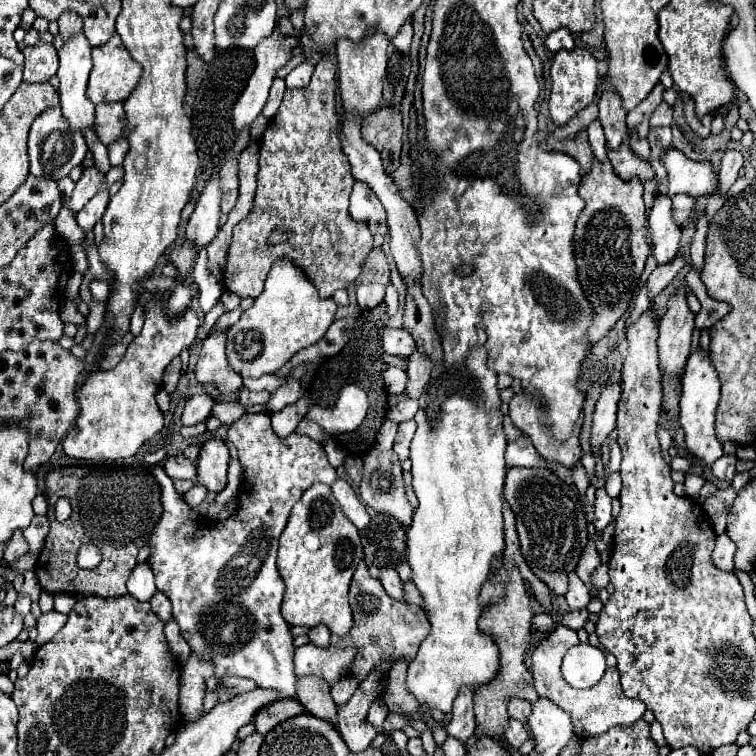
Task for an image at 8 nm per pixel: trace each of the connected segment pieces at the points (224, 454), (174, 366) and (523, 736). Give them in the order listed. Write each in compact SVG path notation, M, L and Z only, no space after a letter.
M211 438L201 446L197 458L199 484L211 492L221 492L227 484L227 466L229 466L229 448L223 440Z
M177 356L177 358L173 358L171 364L165 368L165 374L163 374L163 390L165 390L167 394L175 392L179 378L181 378L181 358Z
M509 718L509 724L507 724L507 728L505 728L503 738L505 738L505 742L509 742L513 748L519 748L519 746L529 738L529 732L527 732L527 728L523 726L523 722Z

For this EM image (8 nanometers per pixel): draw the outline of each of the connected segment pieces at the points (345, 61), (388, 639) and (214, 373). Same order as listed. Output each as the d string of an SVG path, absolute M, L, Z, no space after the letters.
M375 30L371 36L365 36L361 42L345 40L345 38L337 40L335 52L339 60L337 62L339 64L339 92L341 92L343 108L347 112L365 116L381 104L383 76L387 70L387 46L389 46L389 38L381 30Z
M361 562L353 574L349 602L353 610L353 628L347 636L331 636L331 646L339 646L339 648L355 646L359 650L357 660L353 662L353 668L351 668L353 676L363 680L383 660L415 658L421 642L429 634L429 620L425 612L419 606L393 600L381 586L381 582L369 574L369 568L365 562Z
M225 332L209 334L203 340L203 348L199 352L199 362L195 366L195 380L201 384L213 384L221 396L237 392L243 382L225 358Z

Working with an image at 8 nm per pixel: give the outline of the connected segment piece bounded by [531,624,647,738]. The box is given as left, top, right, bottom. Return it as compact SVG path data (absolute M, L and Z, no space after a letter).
M557 626L533 652L531 656L531 674L533 674L533 682L535 682L535 690L539 696L545 696L553 702L557 702L557 706L565 708L565 712L569 712L571 716L571 724L573 724L573 732L579 734L581 738L589 738L589 736L599 736L603 732L607 732L613 726L629 726L633 722L637 722L639 718L643 718L645 714L645 704L641 700L631 700L623 694L621 684L619 684L619 672L617 668L607 668L603 678L591 686L589 690L577 690L573 686L569 686L561 674L561 662L563 656L569 648L577 646L577 632L565 626Z

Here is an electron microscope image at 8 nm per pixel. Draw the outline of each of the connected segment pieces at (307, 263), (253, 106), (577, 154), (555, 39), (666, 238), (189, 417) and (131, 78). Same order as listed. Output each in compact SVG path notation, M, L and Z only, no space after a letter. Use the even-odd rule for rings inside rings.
M323 58L317 68L323 68L323 74L315 74L309 86L285 90L279 112L269 120L261 136L253 208L233 228L223 272L223 286L239 298L257 298L263 292L271 262L281 256L291 258L305 270L321 298L331 298L335 290L347 288L347 284L357 280L365 256L373 250L369 228L357 224L347 212L355 180L337 136L335 64L331 58ZM275 226L293 234L279 246L267 246L267 238Z
M279 28L273 30L273 36L267 36L255 46L255 70L241 94L241 100L237 100L233 108L235 130L251 126L251 122L261 114L277 70L285 66L291 56L293 48L287 44L287 34Z
M581 132L573 140L557 140L557 138L547 136L539 146L545 152L567 152L569 156L573 156L581 164L581 176L585 176L591 168L593 152L591 152L591 146L587 142L587 132Z
M561 28L561 30L555 30L555 32L551 32L547 36L545 46L551 52L559 52L559 50L573 50L575 48L575 42L573 42L573 36L565 28Z
M659 196L649 212L649 238L653 244L653 256L657 264L669 264L677 256L681 228L675 226L671 216L671 198Z
M207 394L191 396L183 408L183 416L181 416L183 426L195 426L195 424L205 422L211 416L211 408L213 408L211 396L207 396Z
M115 34L107 44L93 48L93 70L87 96L93 104L123 102L139 84L139 76L141 66L137 66Z

